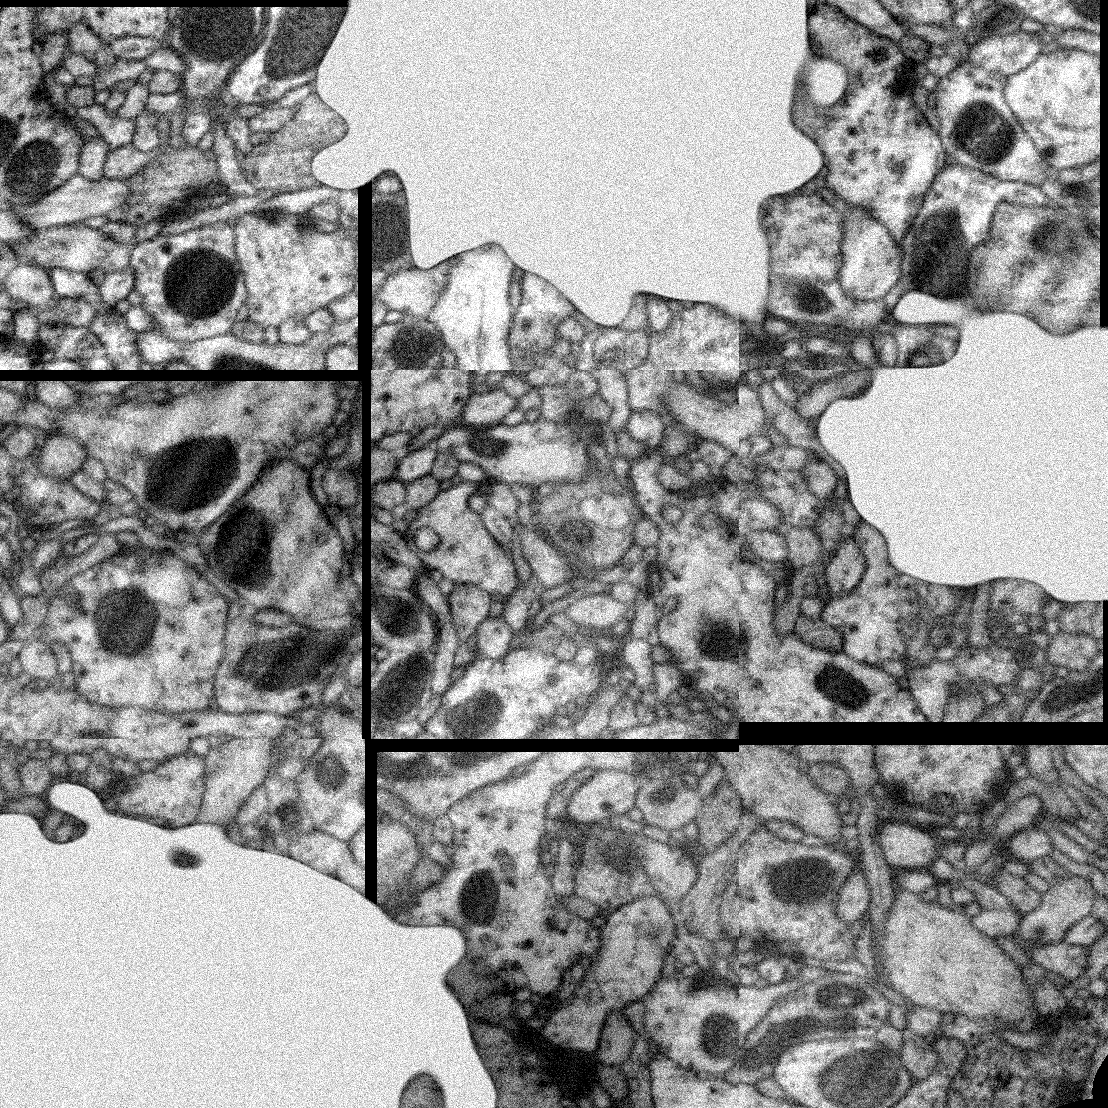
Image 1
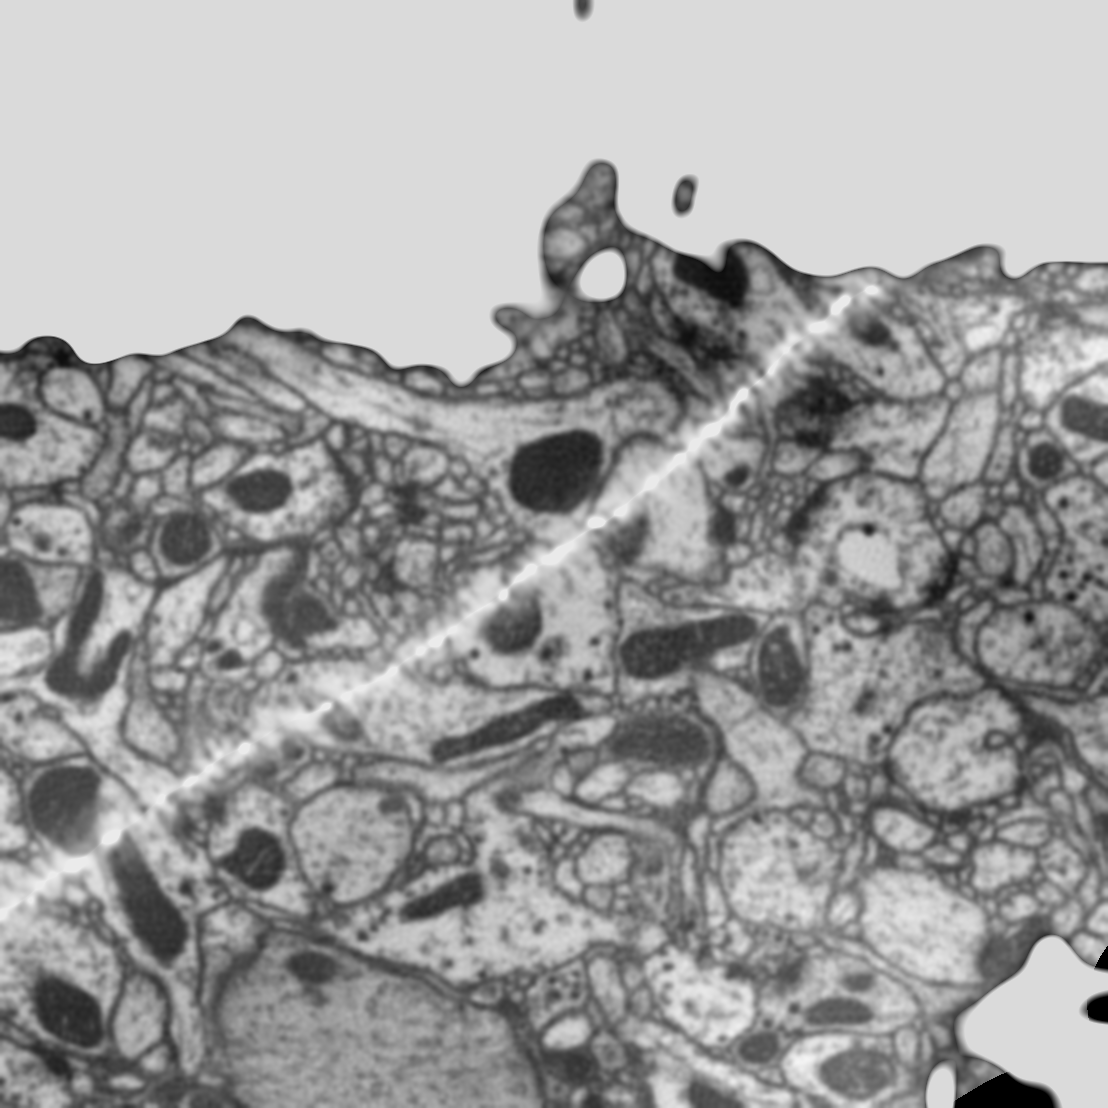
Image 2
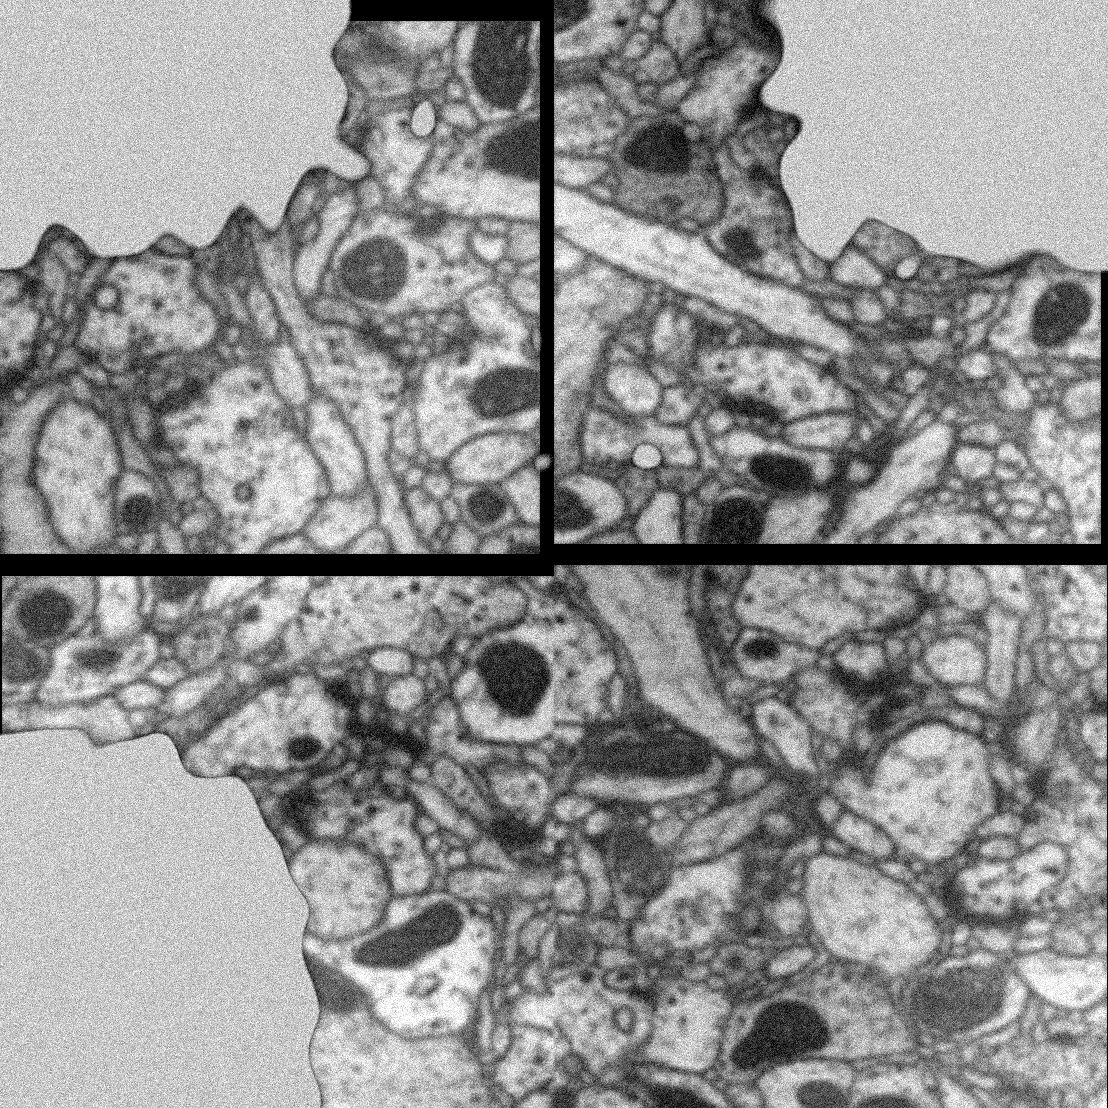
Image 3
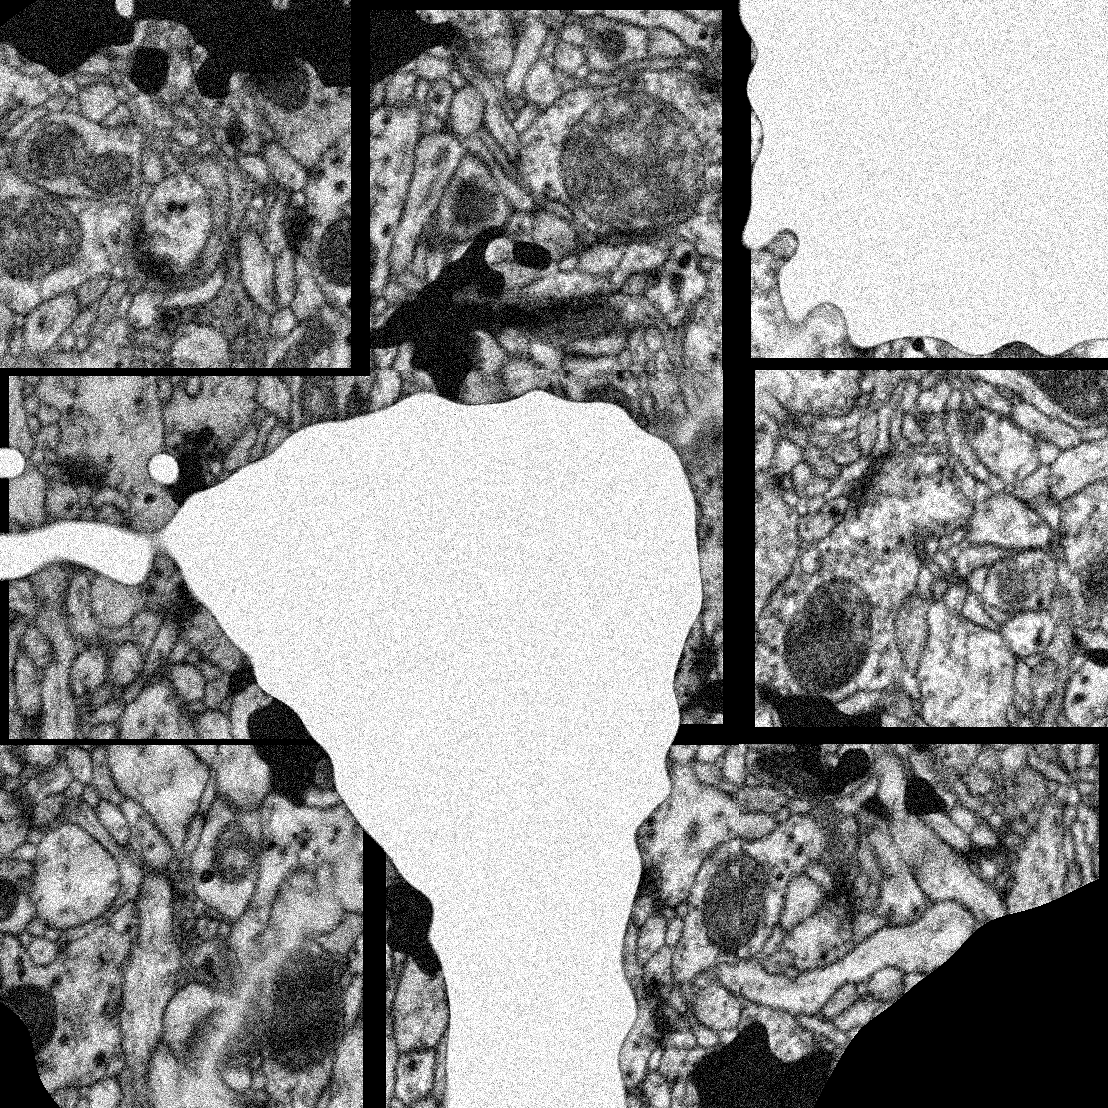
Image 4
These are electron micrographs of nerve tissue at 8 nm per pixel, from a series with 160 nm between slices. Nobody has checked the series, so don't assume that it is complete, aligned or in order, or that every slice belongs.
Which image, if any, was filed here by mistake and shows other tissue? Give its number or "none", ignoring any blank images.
4

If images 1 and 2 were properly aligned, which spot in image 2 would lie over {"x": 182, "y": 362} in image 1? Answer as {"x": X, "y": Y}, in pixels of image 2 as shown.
{"x": 183, "y": 363}

